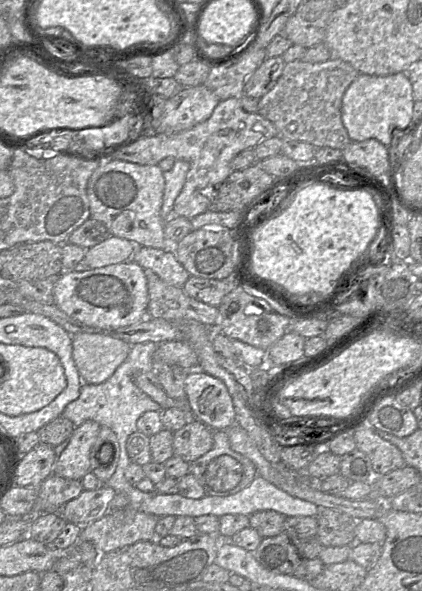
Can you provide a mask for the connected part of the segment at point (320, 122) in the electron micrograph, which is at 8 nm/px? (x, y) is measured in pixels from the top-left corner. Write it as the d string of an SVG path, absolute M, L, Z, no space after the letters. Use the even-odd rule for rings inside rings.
M331 58L320 63L295 60L286 63L275 86L259 99L258 113L271 121L283 139L309 143L316 148L343 150L351 140L342 123L342 98L360 73L348 62Z

